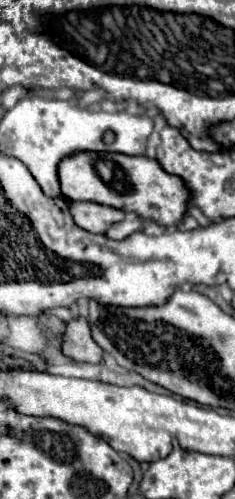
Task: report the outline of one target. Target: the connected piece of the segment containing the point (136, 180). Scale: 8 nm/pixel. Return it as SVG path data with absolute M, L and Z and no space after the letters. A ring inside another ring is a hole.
M92 151L72 153L58 163L58 181L60 181L62 195L72 201L94 201L102 205L112 205L122 211L134 211L146 219L158 221L164 227L178 225L188 205L188 191L184 191L184 183L180 183L176 175L168 175L166 171L160 171L156 159L148 159L148 157L130 157L122 153L98 155ZM100 161L110 161L114 165L110 181L104 181L98 173L96 165Z

